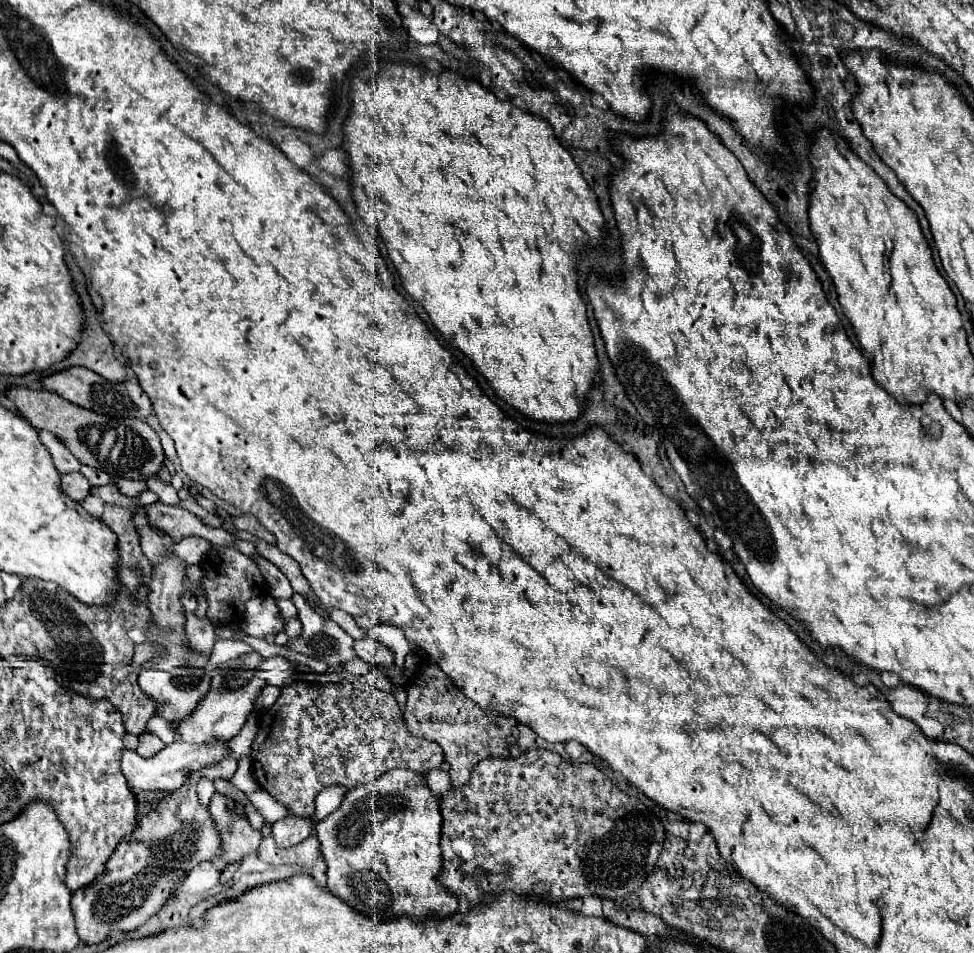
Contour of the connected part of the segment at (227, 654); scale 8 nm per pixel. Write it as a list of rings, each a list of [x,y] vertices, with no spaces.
[[[217,640],[205,667],[211,670],[224,661],[239,658],[247,653],[251,653],[251,647],[244,642],[232,640]]]

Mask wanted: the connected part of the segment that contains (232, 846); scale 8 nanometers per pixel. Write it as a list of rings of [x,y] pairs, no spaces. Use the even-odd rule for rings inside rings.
[[[218,792],[212,796],[208,806],[212,818],[216,820],[216,830],[224,840],[224,856],[220,856],[224,862],[238,862],[242,856],[256,852],[262,840],[260,830],[254,830],[250,822],[236,812],[236,806],[238,804],[234,800]]]

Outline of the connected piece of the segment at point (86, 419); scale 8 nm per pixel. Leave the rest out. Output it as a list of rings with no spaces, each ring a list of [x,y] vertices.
[[[24,386],[6,388],[6,398],[20,410],[20,414],[32,424],[36,430],[48,430],[60,438],[60,442],[82,462],[92,468],[108,472],[112,478],[124,476],[132,480],[140,480],[152,476],[164,464],[164,452],[156,432],[140,420],[132,418],[106,418],[96,412],[82,410],[80,406],[70,404],[68,400],[52,394],[48,390],[34,390]]]

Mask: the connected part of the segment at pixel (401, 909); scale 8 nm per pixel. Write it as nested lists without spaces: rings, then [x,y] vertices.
[[[392,770],[368,786],[348,790],[340,808],[316,822],[316,836],[328,864],[328,890],[374,920],[390,920],[400,914],[424,920],[428,914],[450,916],[458,912],[458,898],[440,882],[444,860],[440,850],[440,824],[440,802],[428,790],[424,776],[416,776],[416,772]]]

